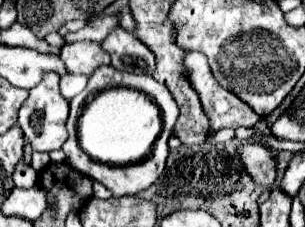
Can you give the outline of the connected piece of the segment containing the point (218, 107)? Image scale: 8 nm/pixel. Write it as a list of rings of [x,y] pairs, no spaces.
[[[188,51],[186,57],[184,57],[184,67],[188,71],[188,81],[192,83],[192,89],[198,93],[198,99],[204,107],[204,115],[208,115],[208,123],[210,123],[212,131],[218,131],[218,129],[224,129],[224,127],[236,129],[236,127],[254,127],[256,125],[256,121],[260,117],[242,99],[238,99],[236,95],[232,95],[230,91],[220,87],[220,83],[212,75],[204,55],[200,55],[196,51]]]

